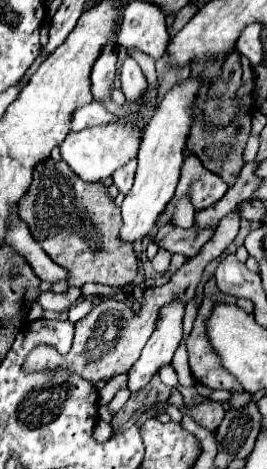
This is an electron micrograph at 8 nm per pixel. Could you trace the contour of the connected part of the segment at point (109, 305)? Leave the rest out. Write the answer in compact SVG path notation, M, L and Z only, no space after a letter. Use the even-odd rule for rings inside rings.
M231 213L231 217L225 217L213 235L213 239L191 259L185 261L185 265L169 279L169 283L161 287L147 287L143 291L143 303L141 309L135 313L131 307L127 307L121 299L117 297L105 297L99 305L95 305L87 317L75 323L75 339L73 347L67 355L63 355L63 367L71 369L73 373L79 373L81 377L87 377L87 381L97 383L97 381L109 381L115 375L127 373L133 363L139 359L147 339L151 337L155 329L155 321L159 317L159 309L169 303L173 297L181 297L183 301L189 301L195 295L195 289L201 281L203 269L207 263L217 259L227 245L237 237L239 231L239 213Z

